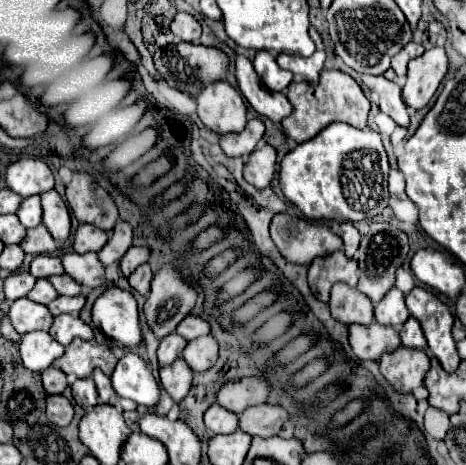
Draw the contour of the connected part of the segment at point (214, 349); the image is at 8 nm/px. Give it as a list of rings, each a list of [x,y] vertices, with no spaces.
[[[212,336],[196,338],[196,340],[188,342],[188,346],[182,352],[182,358],[188,362],[188,366],[194,372],[206,372],[218,360],[218,344]]]

